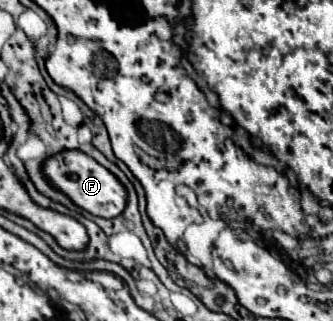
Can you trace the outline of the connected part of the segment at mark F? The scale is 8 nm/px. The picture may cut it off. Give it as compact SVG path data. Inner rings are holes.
M66 150L66 152L52 156L50 160L44 162L44 174L58 190L68 194L76 206L88 210L94 216L116 218L124 212L124 208L128 204L128 192L126 192L124 184L110 170L106 170L102 164L98 164L94 158L90 158L82 152Z

